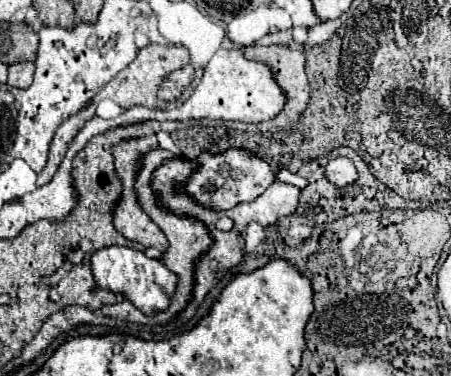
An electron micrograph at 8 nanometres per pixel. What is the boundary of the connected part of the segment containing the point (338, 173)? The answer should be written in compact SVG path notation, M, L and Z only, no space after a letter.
M336 156L336 158L328 160L328 164L324 168L324 176L336 188L346 188L346 186L350 186L358 180L358 172L356 172L352 160L342 158L342 156Z

